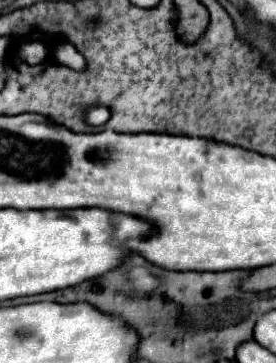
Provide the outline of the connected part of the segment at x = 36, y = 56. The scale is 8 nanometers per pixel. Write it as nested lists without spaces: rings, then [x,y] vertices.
[[[25,43],[21,45],[21,57],[29,65],[39,65],[47,57],[47,47],[43,43]]]

